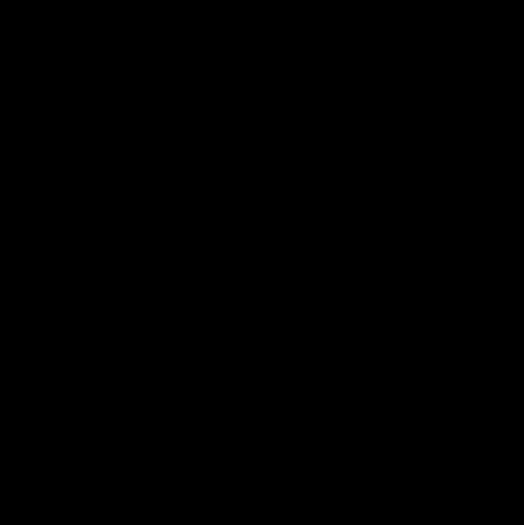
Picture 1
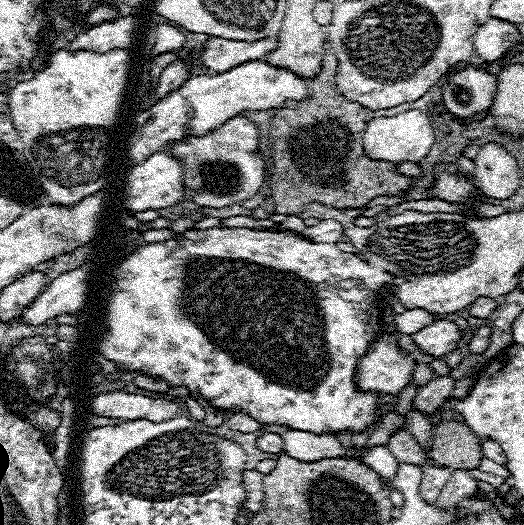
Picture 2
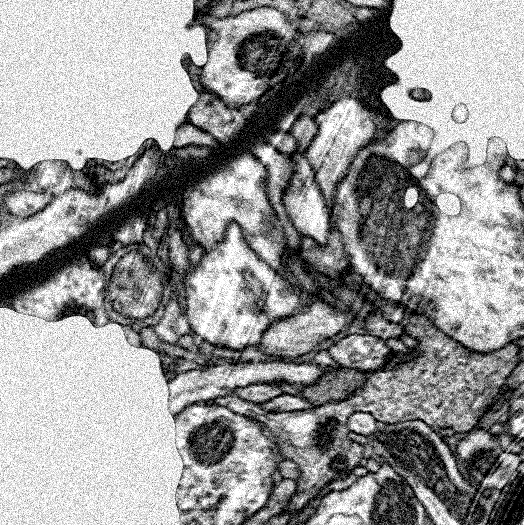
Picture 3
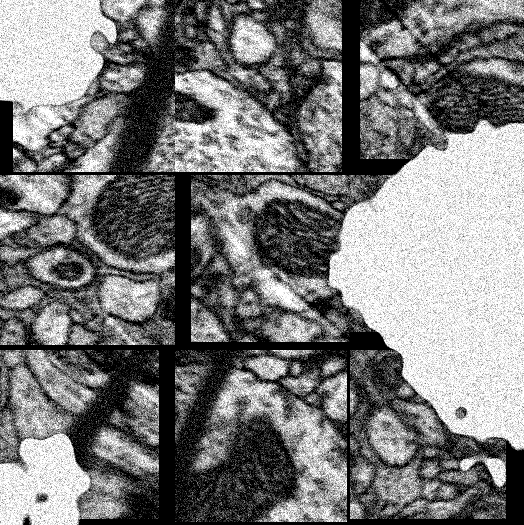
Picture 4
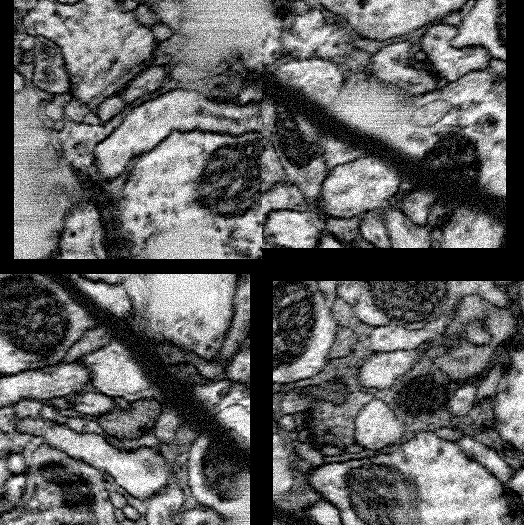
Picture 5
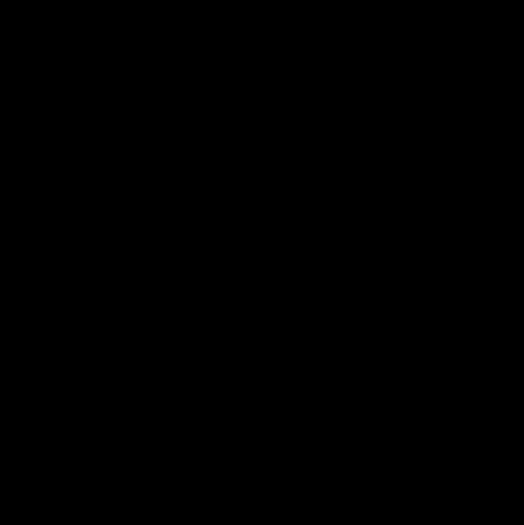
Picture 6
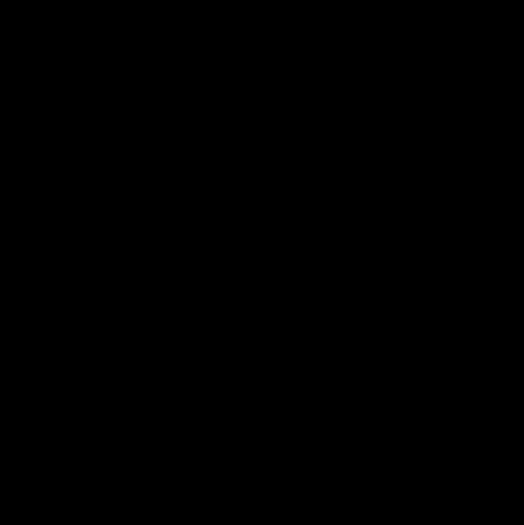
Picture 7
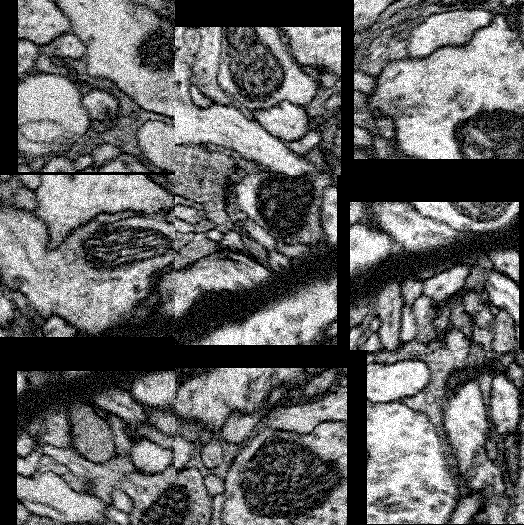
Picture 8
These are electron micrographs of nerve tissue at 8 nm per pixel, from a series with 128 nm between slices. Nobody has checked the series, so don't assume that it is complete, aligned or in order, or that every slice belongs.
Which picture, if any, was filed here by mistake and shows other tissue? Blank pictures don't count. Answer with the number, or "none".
none

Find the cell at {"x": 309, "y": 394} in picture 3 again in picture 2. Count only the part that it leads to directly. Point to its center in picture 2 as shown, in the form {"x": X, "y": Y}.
{"x": 454, "y": 447}

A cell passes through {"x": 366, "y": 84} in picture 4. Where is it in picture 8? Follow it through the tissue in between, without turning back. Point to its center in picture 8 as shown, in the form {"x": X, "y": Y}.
{"x": 175, "y": 453}

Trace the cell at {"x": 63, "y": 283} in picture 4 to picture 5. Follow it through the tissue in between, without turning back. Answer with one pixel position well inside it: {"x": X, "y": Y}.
{"x": 463, "y": 401}

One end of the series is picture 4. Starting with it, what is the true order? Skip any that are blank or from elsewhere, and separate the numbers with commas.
4, 2, 8, 5, 3

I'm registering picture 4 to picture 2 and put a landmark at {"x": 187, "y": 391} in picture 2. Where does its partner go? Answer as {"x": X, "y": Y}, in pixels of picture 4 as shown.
{"x": 461, "y": 27}

